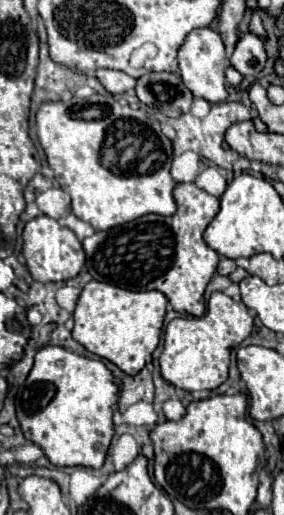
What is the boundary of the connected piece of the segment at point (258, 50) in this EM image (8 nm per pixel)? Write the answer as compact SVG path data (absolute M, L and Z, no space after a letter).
M251 32L247 36L243 36L235 46L231 64L243 76L257 76L267 64L267 52L265 52L263 40Z

